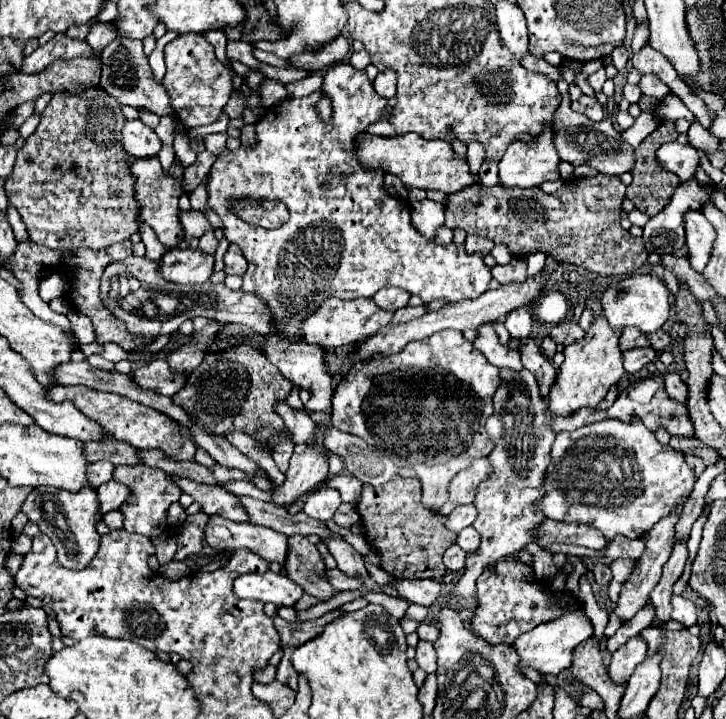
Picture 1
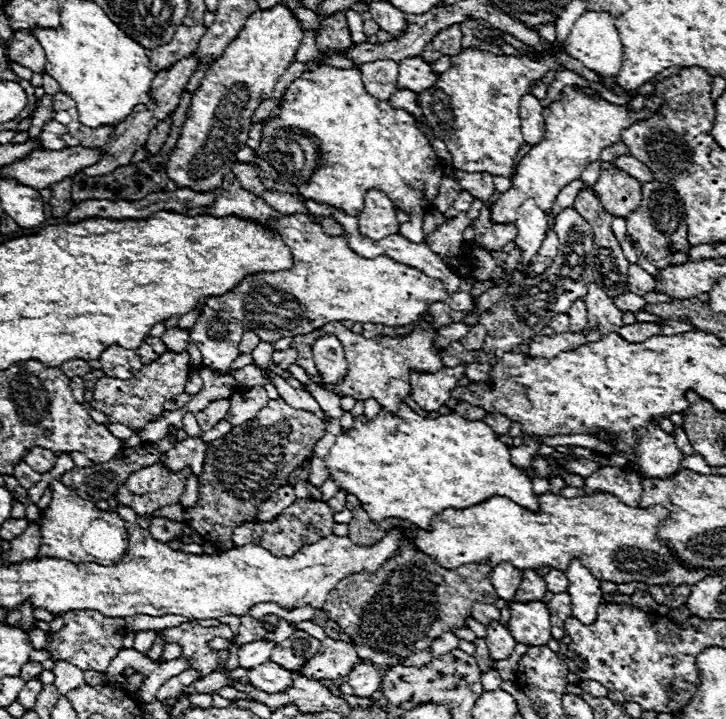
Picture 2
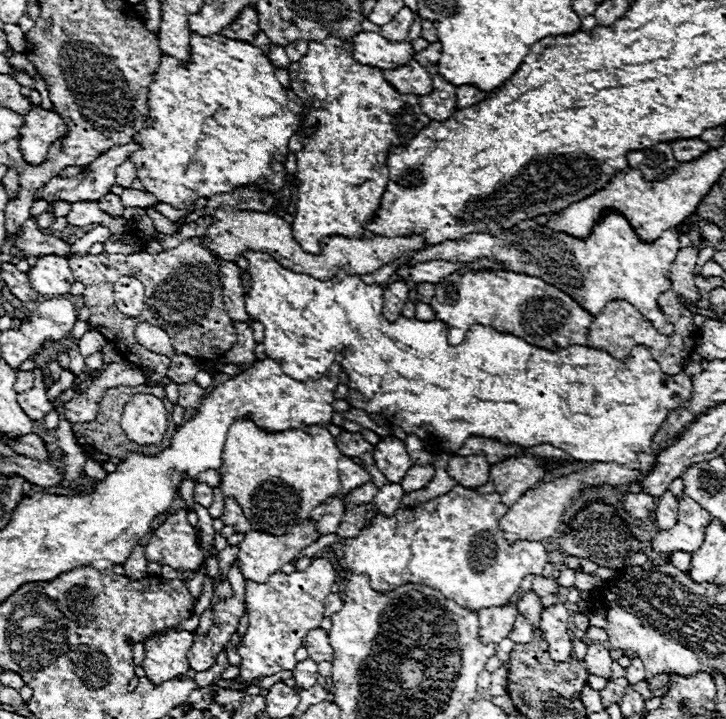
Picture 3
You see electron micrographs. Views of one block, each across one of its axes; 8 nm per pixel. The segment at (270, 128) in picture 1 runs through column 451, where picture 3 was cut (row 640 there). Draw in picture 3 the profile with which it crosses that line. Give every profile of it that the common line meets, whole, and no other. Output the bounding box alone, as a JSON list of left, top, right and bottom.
[236,558,336,690]

